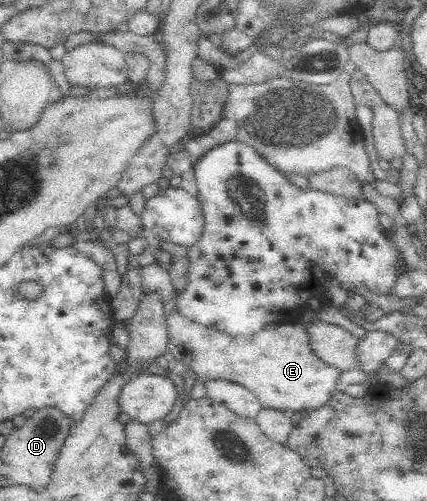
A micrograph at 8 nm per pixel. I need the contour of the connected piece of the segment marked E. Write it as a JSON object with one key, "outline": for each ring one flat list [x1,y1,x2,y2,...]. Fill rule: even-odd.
{"outline":[[166,315,169,334,168,352,193,370,200,379,227,379,253,392,261,408,295,413,325,406,337,389,340,369,329,365,312,350,306,326,300,320,273,324,250,336,231,337,219,330,199,325,179,315]]}

